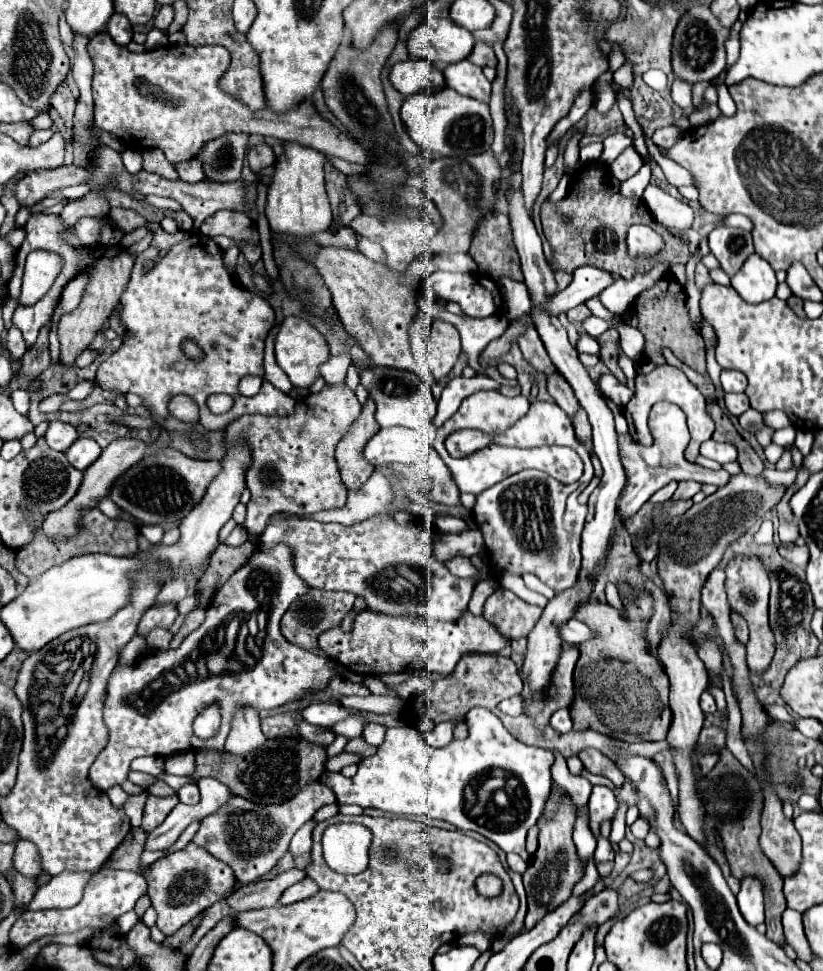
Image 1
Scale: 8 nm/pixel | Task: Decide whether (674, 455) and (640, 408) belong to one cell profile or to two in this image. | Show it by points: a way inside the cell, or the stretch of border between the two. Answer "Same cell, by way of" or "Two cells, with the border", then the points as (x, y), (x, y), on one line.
Two cells, with the border (630, 436), (642, 446), (653, 446), (653, 434), (651, 427), (649, 427), (651, 409), (658, 402), (669, 401)

